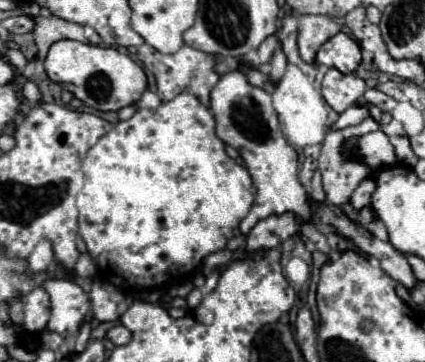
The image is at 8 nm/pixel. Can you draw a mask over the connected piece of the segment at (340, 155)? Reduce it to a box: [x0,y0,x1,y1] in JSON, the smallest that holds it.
[319,117,389,207]

